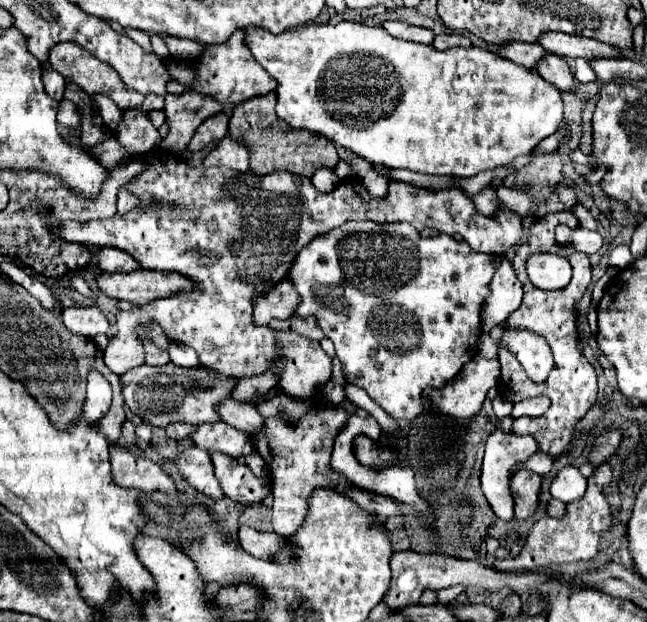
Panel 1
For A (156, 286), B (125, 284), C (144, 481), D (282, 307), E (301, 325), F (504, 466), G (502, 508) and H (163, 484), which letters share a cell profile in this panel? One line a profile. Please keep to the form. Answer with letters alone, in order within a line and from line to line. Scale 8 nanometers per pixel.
A B
C H
D
E
F G

